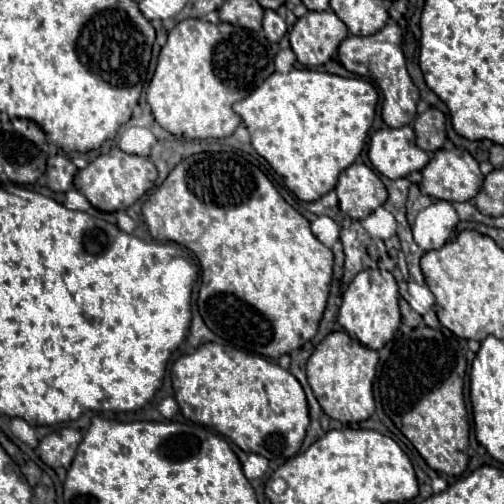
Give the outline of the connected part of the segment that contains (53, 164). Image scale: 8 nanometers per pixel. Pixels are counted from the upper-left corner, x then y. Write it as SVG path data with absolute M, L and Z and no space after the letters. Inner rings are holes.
M56 154L48 158L48 168L46 168L46 182L48 188L54 192L68 192L72 188L72 178L76 174L76 166L72 164L70 158Z

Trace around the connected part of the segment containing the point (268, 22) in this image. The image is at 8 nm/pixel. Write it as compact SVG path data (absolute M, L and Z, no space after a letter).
M274 10L264 12L262 28L264 28L264 34L266 34L266 38L271 43L280 42L280 38L288 32L286 22Z

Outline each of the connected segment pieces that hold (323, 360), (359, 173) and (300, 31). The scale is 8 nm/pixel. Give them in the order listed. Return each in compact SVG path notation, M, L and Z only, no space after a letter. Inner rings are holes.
M344 330L328 334L312 352L306 362L308 384L320 402L322 410L344 424L356 424L374 414L372 380L376 374L378 352L362 346L358 340L348 336Z
M352 164L342 170L336 184L336 194L340 210L354 220L364 220L388 198L382 180L366 164Z
M306 12L290 32L290 44L300 64L322 66L348 36L346 24L332 12Z

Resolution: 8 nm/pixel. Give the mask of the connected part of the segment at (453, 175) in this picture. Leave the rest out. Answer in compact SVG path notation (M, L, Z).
M460 148L452 150L438 150L434 158L422 168L422 182L420 182L420 192L424 196L436 198L436 200L448 200L448 202L466 202L472 200L480 188L482 188L484 176L478 168L478 162Z

